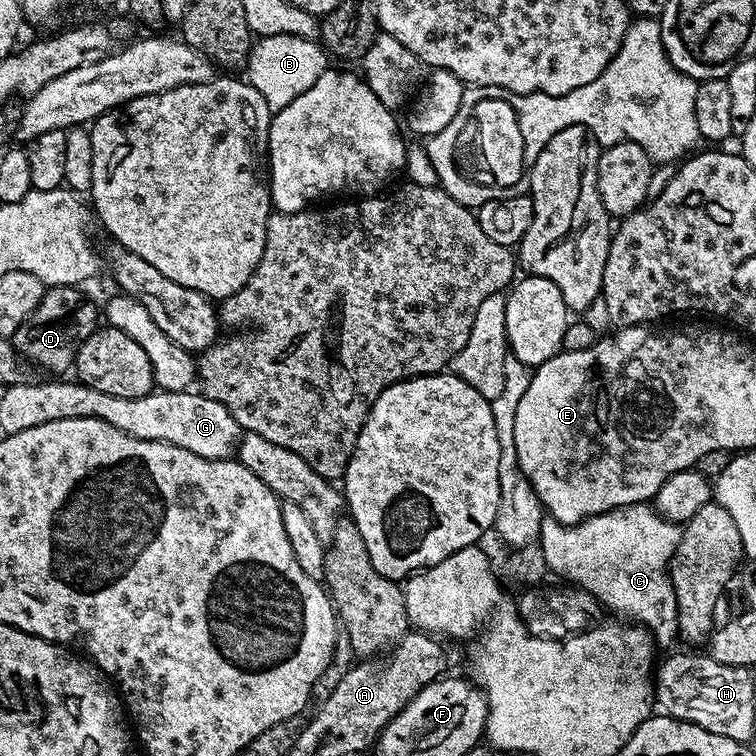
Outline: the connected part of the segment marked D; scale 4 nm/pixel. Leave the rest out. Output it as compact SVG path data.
M52 286L47 289L42 298L42 302L35 310L32 311L31 316L22 325L18 326L18 330L14 330L14 334L10 337L12 347L20 353L21 357L29 365L37 364L40 368L45 368L48 374L64 374L64 372L73 367L76 362L76 352L80 348L80 343L86 338L90 338L90 334L96 331L98 321L96 321L96 312L98 316L98 308L95 308L90 301L84 300L81 304L75 304L72 301L73 289L68 286Z

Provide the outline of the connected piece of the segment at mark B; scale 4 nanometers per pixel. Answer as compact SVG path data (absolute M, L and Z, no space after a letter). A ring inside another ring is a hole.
M261 36L251 45L251 52L246 63L246 79L248 83L266 98L266 106L270 106L272 113L278 113L298 94L306 94L314 82L329 67L330 60L325 51L313 40L304 37L287 36Z

